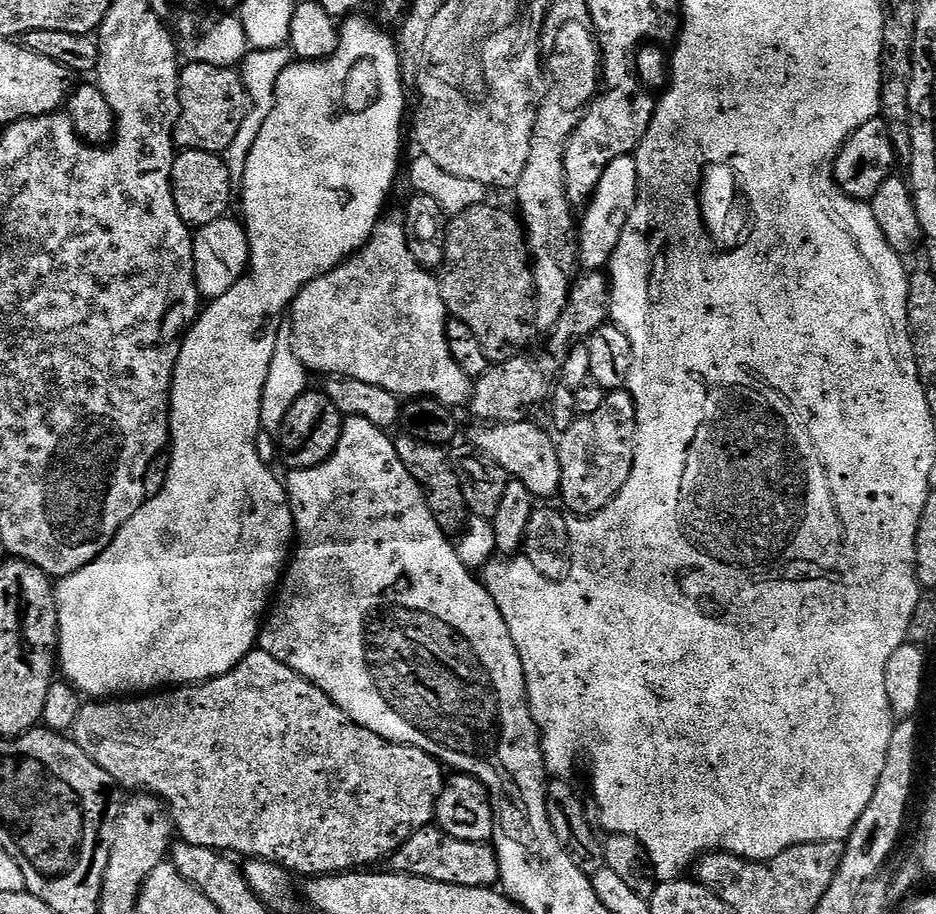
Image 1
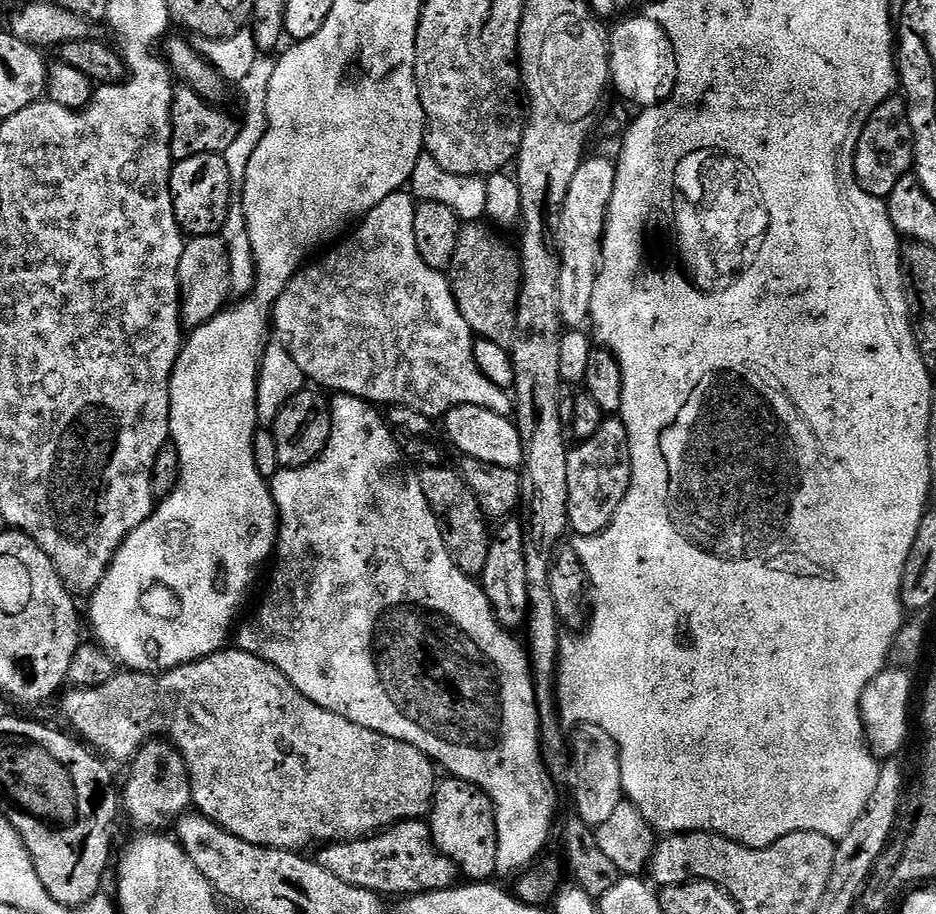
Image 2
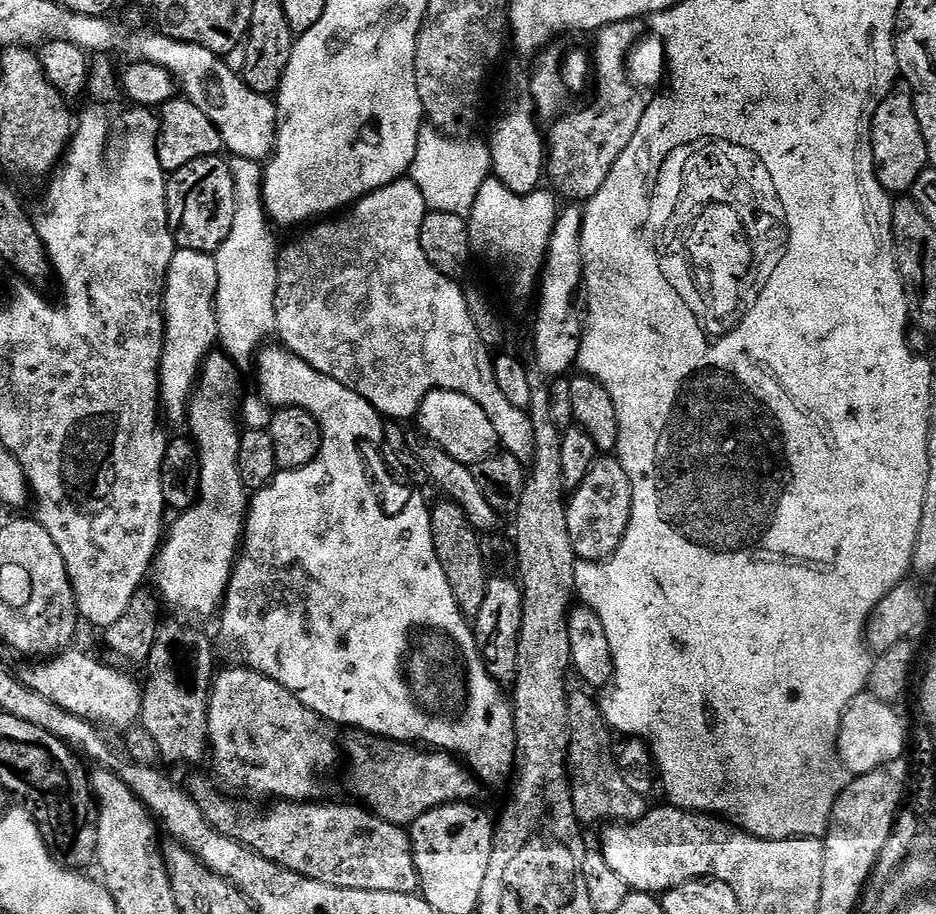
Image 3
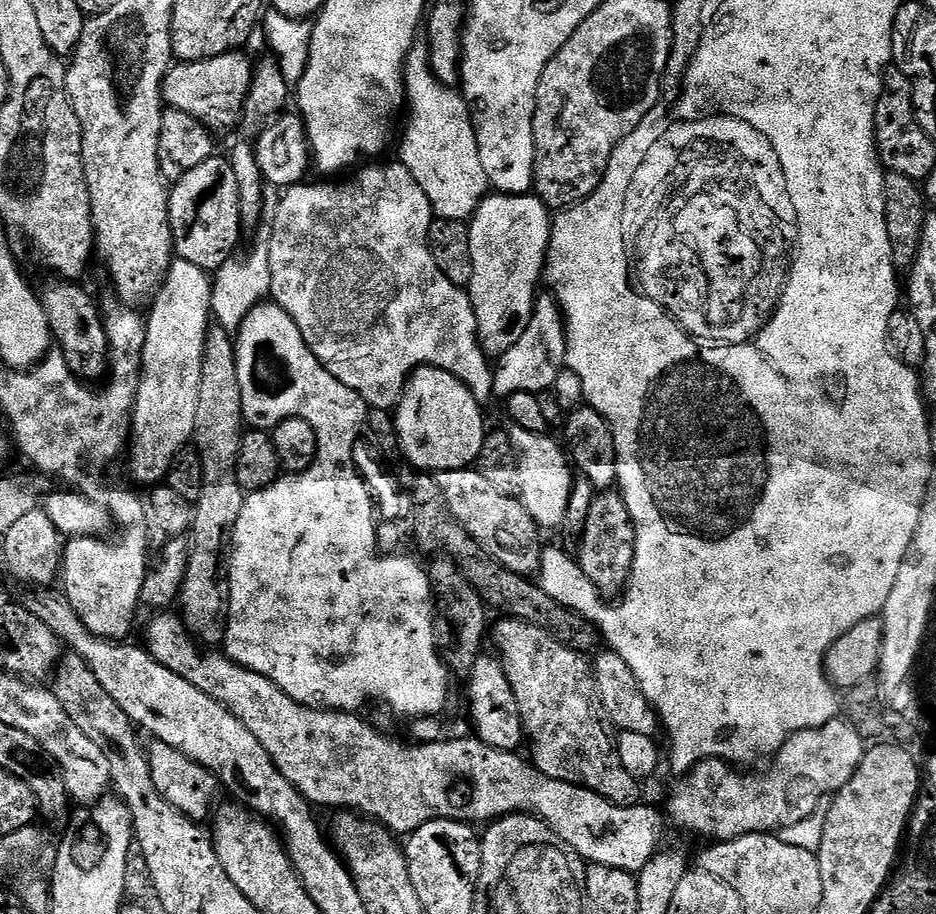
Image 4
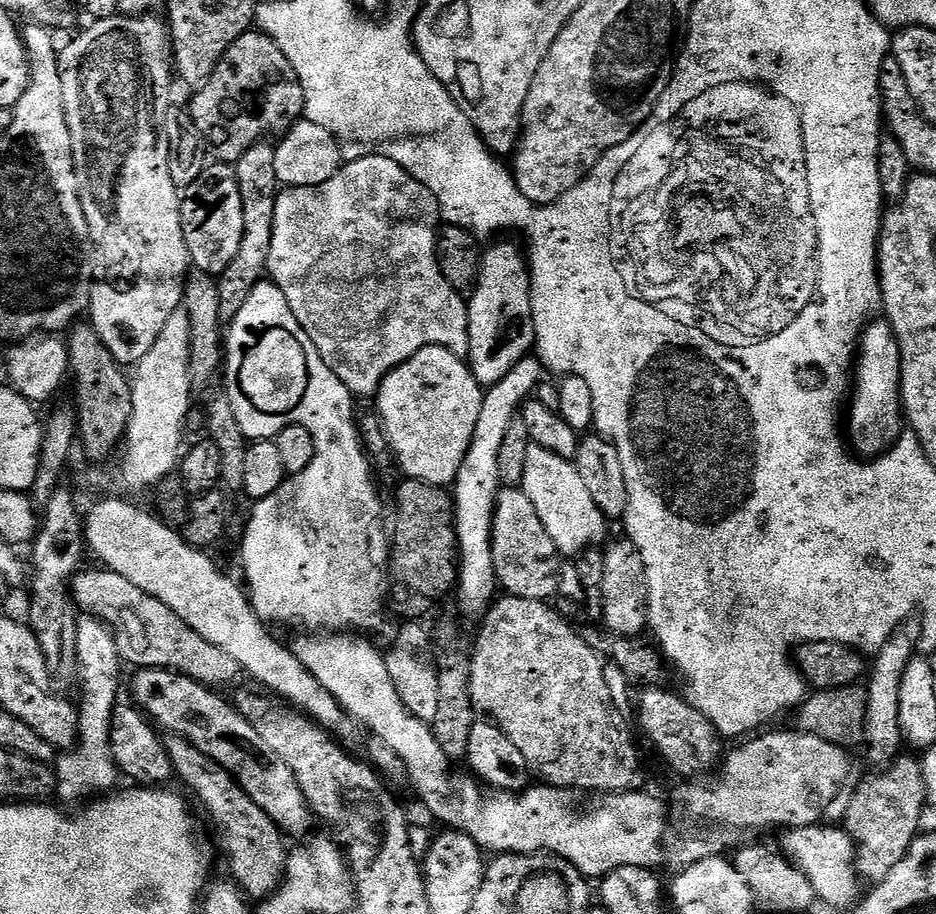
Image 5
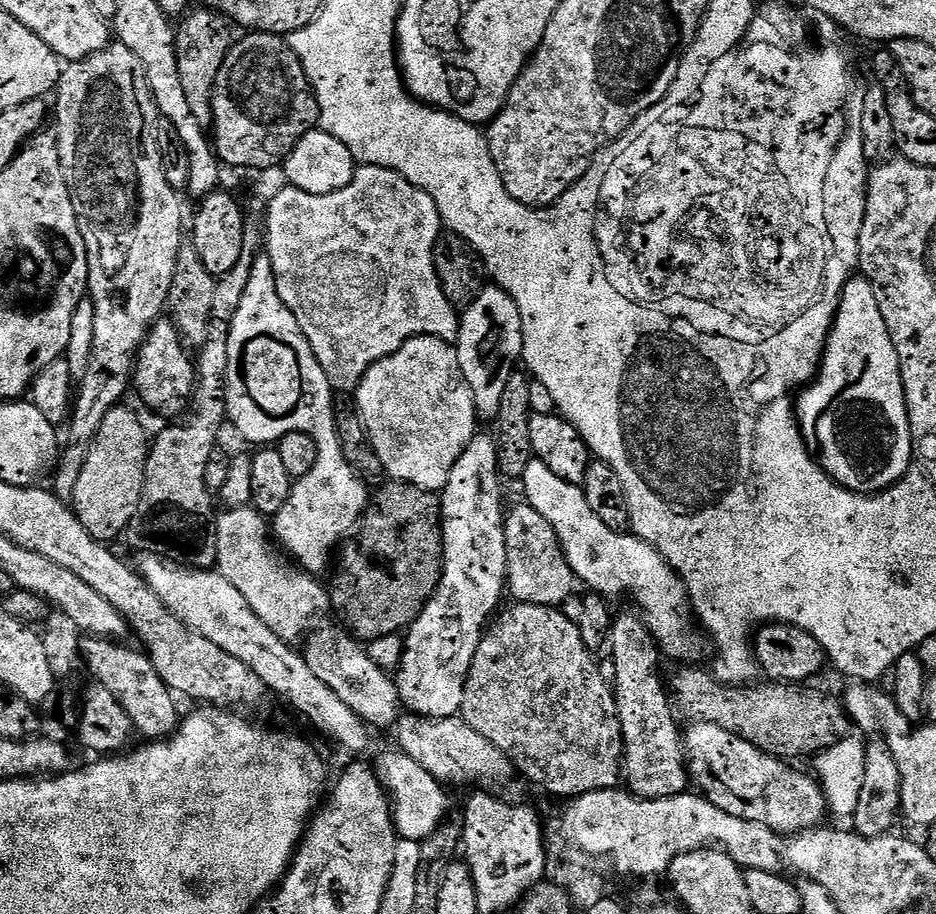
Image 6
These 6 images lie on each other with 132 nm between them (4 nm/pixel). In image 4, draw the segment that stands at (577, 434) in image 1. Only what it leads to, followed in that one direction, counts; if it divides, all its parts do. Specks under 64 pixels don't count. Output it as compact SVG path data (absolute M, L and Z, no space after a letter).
M616 490L597 491L594 502L590 502L590 514L586 518L586 530L582 534L578 545L578 568L605 598L616 598L628 587L628 580L632 576L634 554L636 553L636 527L632 521L630 510L626 506L624 497Z

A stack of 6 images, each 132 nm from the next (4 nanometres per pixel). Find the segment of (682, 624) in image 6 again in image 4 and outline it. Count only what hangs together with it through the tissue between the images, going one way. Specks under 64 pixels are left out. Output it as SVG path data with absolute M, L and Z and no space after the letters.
M513 427L510 435L514 450L520 458L522 490L518 499L526 506L530 518L534 518L534 522L541 529L559 529L564 522L566 506L570 506L574 479L574 468L567 451L559 439L551 440L551 435L543 432L531 432Z

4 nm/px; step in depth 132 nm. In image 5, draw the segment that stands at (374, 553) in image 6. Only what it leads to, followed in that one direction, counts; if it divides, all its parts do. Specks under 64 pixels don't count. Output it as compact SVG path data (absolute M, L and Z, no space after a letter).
M421 480L403 483L396 492L396 533L392 536L392 572L404 583L404 600L396 608L409 621L419 621L458 584L456 505L447 487Z

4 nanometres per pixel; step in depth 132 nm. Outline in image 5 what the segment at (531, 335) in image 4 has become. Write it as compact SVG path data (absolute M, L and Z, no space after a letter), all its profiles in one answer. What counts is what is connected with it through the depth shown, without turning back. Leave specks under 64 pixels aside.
M529 354L518 362L518 366L514 366L514 370L510 370L510 374L506 374L506 378L502 378L502 382L491 385L485 391L470 450L466 452L466 458L458 470L450 492L456 505L460 608L468 616L479 617L486 613L498 592L492 557L492 519L496 513L496 499L502 487L498 474L498 453L502 451L506 430L510 430L510 426L518 419L525 400L529 399L545 380L546 369L543 362Z

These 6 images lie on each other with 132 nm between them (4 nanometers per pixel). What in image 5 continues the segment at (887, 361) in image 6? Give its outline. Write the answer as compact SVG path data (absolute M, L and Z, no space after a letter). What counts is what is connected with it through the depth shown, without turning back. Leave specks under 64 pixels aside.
M873 319L868 327L864 329L864 334L860 338L858 359L854 365L854 387L850 392L851 400L852 405L848 408L848 424L846 420L846 436L854 449L855 455L860 458L875 458L884 455L902 435L902 429L900 429L900 420L902 424L900 347L887 319Z

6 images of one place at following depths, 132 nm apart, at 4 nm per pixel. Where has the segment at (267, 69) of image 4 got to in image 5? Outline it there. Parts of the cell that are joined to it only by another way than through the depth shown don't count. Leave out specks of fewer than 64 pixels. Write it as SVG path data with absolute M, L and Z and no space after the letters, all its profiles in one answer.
M261 142L250 146L246 154L237 160L234 167L238 178L238 190L242 194L242 222L248 220L248 228L242 226L242 243L238 245L238 255L234 262L218 278L220 286L220 318L230 322L242 310L246 298L260 281L265 279L270 262L270 242L274 242L274 210L282 191L277 172L274 171L275 147Z

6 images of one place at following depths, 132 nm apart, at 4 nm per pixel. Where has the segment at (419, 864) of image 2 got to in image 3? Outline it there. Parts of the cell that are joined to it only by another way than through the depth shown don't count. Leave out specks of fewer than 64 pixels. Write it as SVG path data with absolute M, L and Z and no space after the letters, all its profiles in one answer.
M204 776L190 777L186 791L198 810L206 814L210 826L294 874L302 874L326 886L350 890L378 890L411 896L420 892L420 875L414 862L409 829L402 824L386 822L359 803L277 800L269 803L269 808L259 808L256 805L259 803L251 799L225 794L215 779L207 780Z

